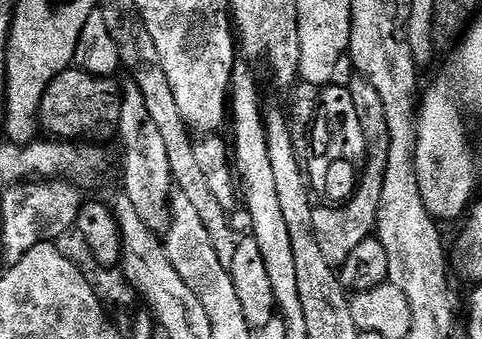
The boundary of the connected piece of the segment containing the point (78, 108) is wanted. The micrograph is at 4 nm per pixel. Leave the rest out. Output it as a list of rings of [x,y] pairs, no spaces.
[[[70,67],[56,76],[44,92],[43,102],[41,103],[41,114],[39,117],[40,127],[49,132],[48,135],[53,138],[60,138],[65,142],[73,142],[78,138],[76,136],[85,136],[97,131],[104,125],[109,128],[114,127],[121,117],[121,93],[120,83],[117,84],[114,77],[95,76],[82,68]]]

